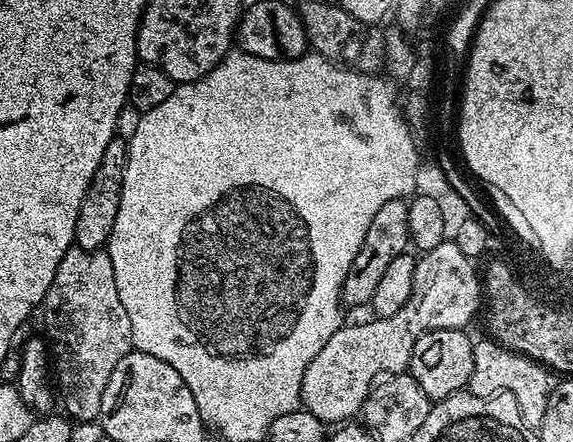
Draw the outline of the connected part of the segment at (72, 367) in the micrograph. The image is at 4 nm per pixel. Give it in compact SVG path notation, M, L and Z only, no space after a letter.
M78 247L71 248L65 259L61 259L57 275L53 275L53 283L41 306L42 312L43 321L47 324L45 337L49 342L57 397L63 400L62 412L75 423L94 422L101 411L101 395L105 391L105 383L109 383L109 375L113 375L113 367L117 367L117 362L125 359L125 355L133 349L129 314L121 303L121 295L117 295L117 279L113 279L113 263L107 252L103 249L85 251Z

